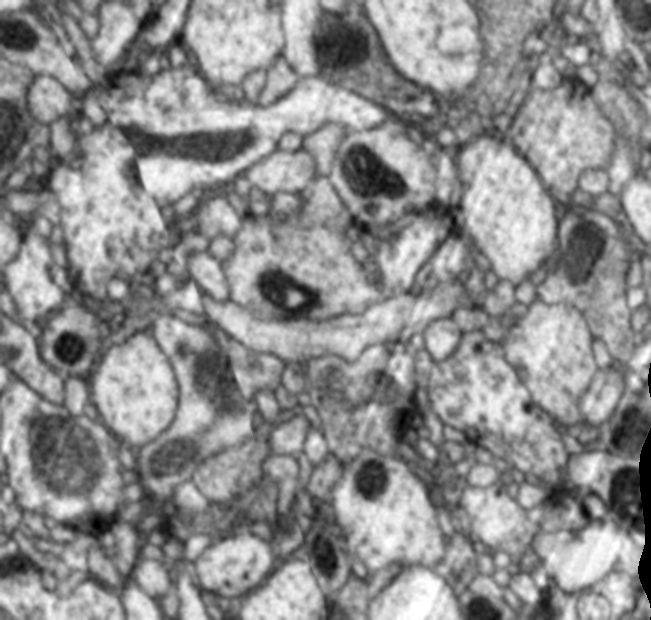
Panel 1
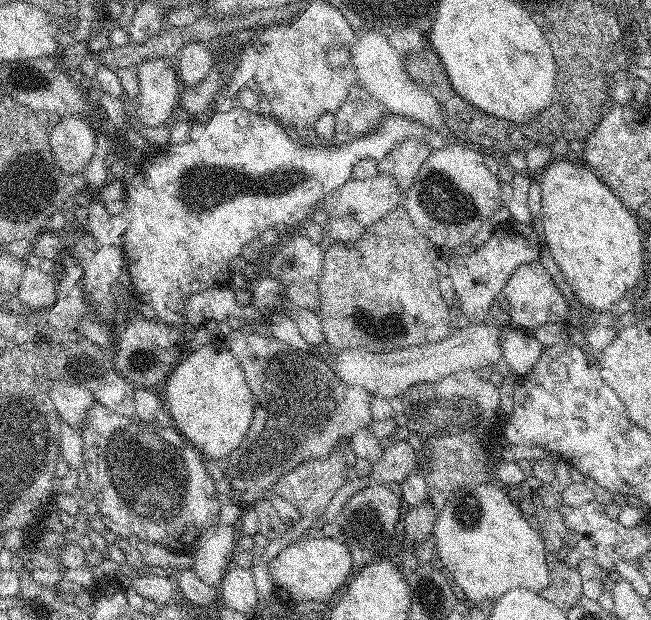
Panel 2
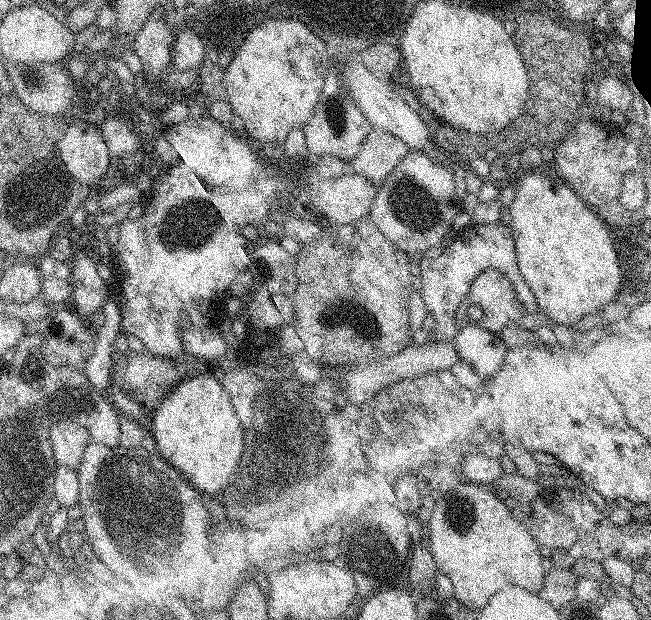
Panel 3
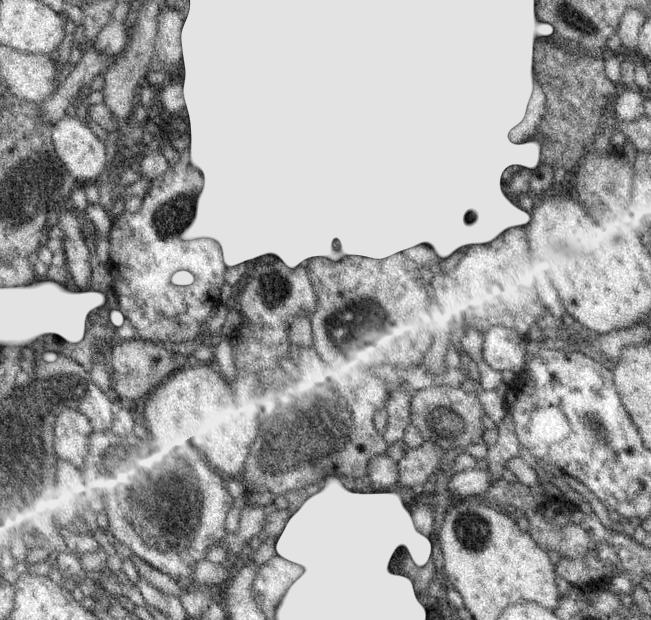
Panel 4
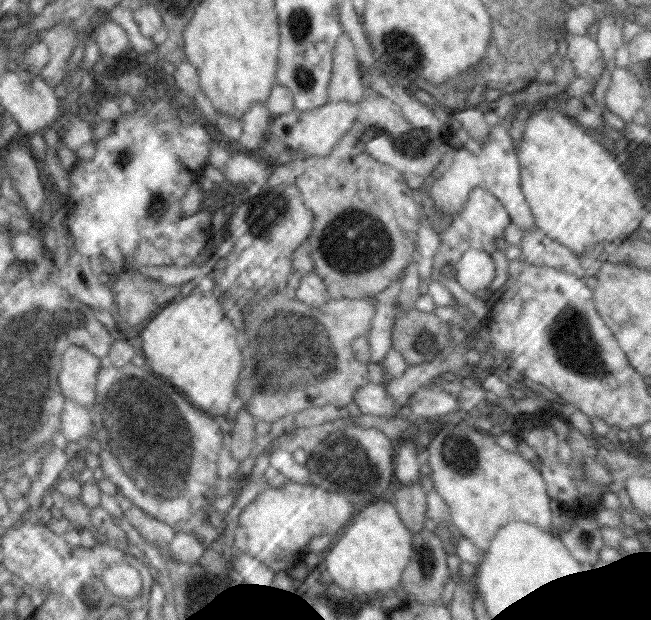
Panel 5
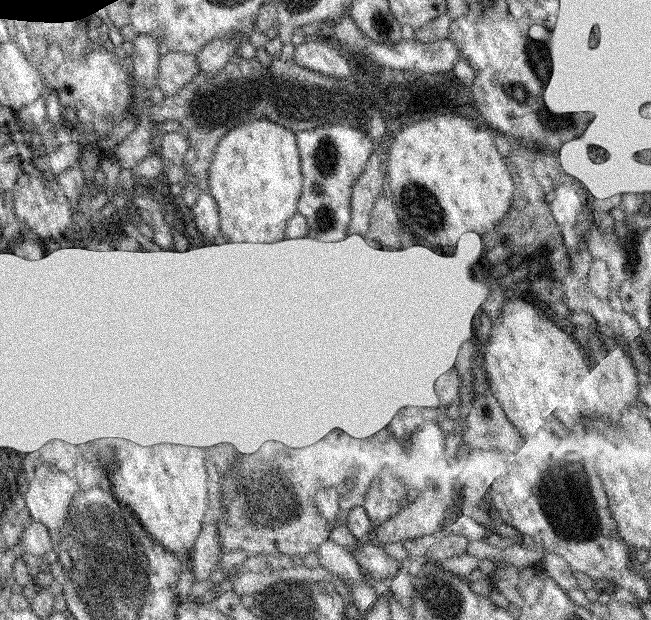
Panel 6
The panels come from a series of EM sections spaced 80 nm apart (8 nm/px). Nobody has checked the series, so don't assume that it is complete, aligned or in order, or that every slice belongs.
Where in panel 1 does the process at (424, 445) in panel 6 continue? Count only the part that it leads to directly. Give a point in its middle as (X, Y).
(442, 338)

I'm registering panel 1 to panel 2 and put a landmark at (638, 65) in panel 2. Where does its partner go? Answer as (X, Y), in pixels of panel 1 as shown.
(571, 52)

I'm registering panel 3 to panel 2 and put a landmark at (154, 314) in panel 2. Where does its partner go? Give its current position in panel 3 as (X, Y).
(140, 346)

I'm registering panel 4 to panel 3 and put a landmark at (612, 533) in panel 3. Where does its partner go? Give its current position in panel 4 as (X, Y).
(621, 545)

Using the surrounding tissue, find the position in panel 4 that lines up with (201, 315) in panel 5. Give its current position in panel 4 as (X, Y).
(207, 391)

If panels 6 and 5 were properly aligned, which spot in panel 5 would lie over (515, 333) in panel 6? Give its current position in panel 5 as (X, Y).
(550, 154)

